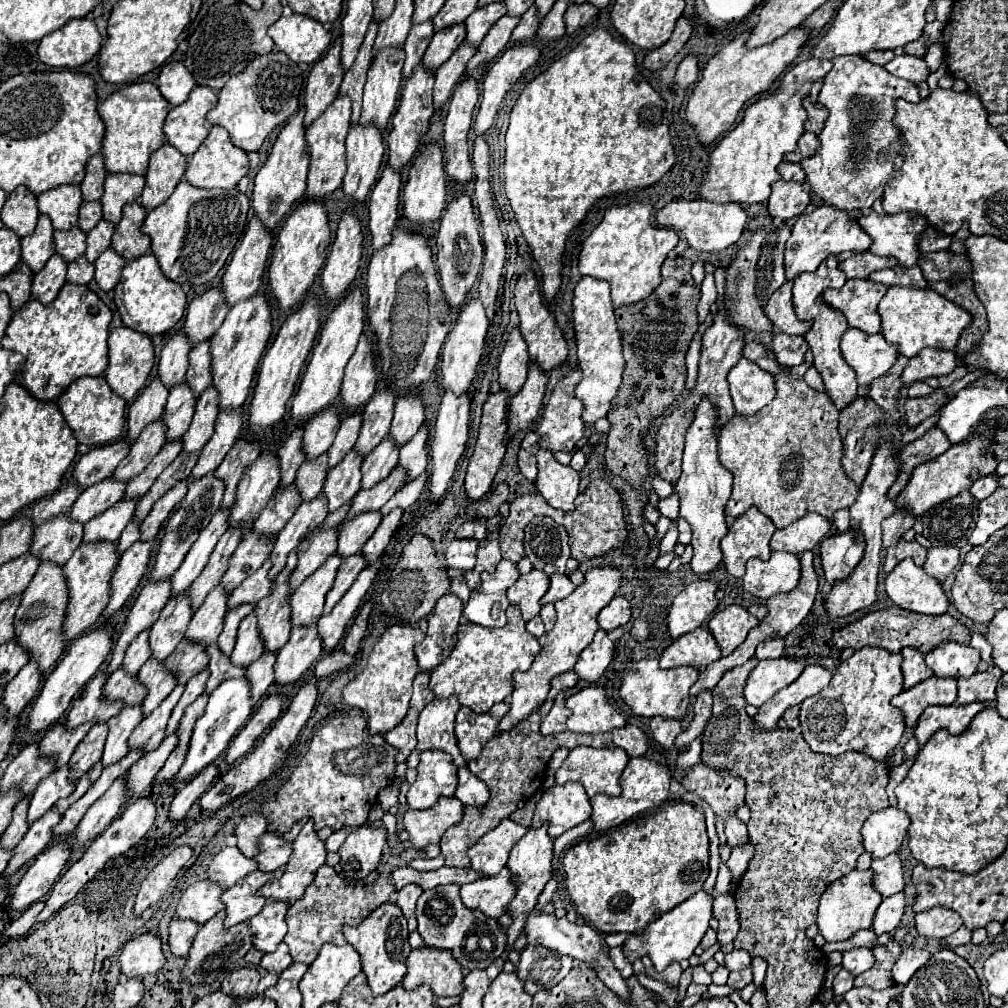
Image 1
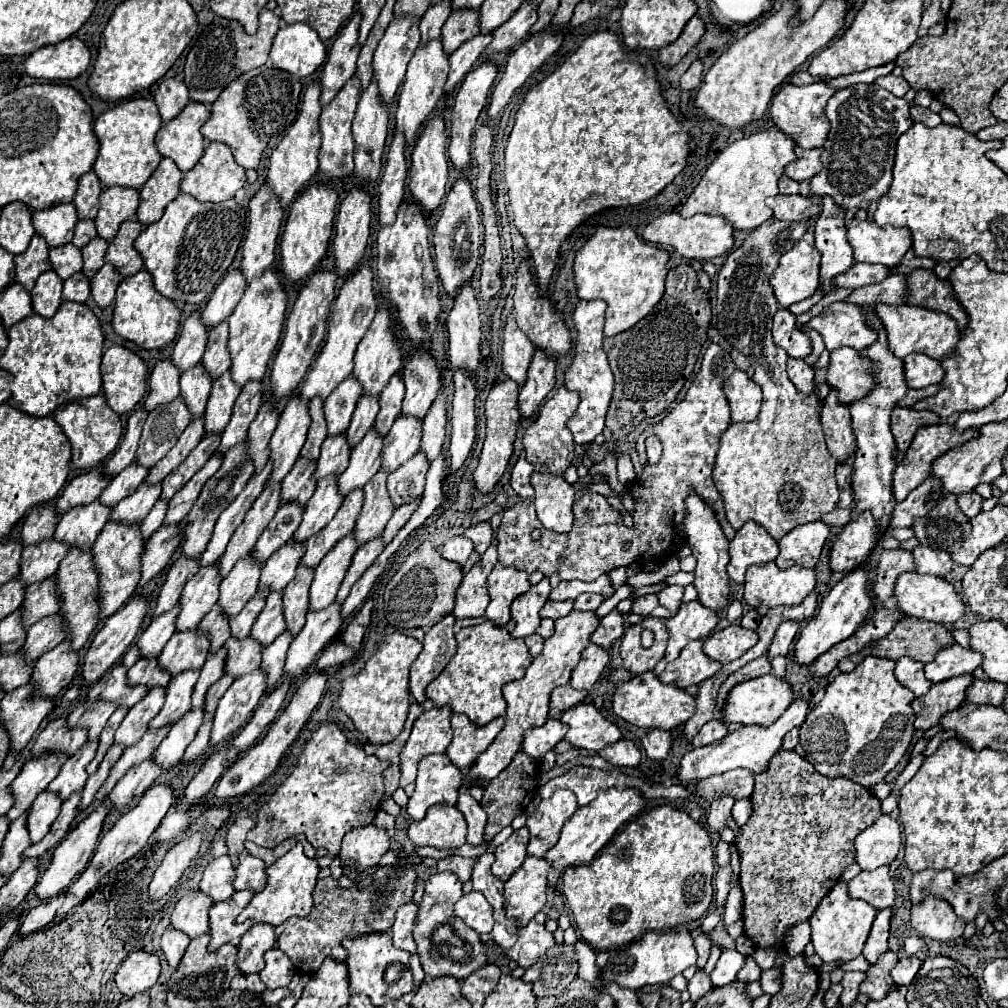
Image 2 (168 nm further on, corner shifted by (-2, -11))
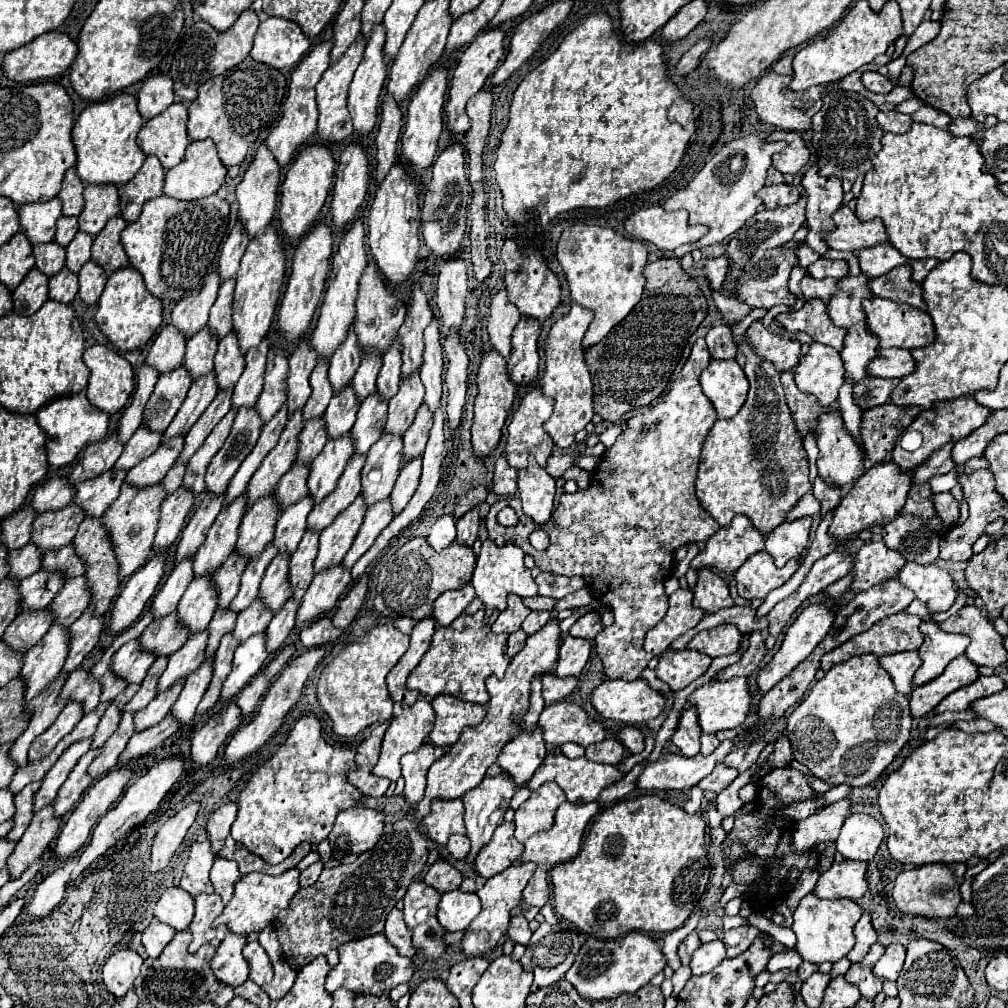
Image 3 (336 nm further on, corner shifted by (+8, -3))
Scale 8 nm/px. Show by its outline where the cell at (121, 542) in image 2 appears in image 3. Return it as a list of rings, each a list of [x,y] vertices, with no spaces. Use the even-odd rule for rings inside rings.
[[[123,482],[119,498],[103,514],[103,524],[109,528],[109,534],[113,540],[113,550],[119,562],[121,580],[129,578],[135,570],[139,570],[149,560],[153,552],[153,538],[159,524],[159,504],[165,500],[165,496],[167,492],[161,482],[147,488],[129,486],[127,482]]]

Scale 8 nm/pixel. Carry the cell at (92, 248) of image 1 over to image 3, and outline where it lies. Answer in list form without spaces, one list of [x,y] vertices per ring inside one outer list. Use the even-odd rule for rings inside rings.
[[[77,232],[73,242],[65,248],[67,250],[67,268],[71,272],[79,272],[79,268],[91,260],[91,244],[93,244],[93,236],[85,234],[85,232]]]

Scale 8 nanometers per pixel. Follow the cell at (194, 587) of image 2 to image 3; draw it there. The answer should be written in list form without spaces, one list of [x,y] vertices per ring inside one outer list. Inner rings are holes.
[[[243,494],[235,498],[229,506],[225,506],[217,520],[213,522],[207,540],[199,546],[195,558],[193,558],[193,570],[195,576],[201,574],[213,574],[233,552],[235,548],[235,538],[239,536],[239,522],[243,520],[243,514],[247,508],[243,506]]]

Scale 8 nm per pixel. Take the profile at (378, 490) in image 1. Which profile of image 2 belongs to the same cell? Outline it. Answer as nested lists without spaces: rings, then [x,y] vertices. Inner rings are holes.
[[[417,452],[411,460],[407,460],[403,466],[399,466],[395,472],[387,476],[387,492],[395,508],[405,502],[417,500],[423,494],[427,470],[429,464],[425,456]]]

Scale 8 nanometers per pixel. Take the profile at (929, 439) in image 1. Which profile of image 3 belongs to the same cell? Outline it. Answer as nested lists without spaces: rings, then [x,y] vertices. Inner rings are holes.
[[[963,396],[963,398],[957,398],[957,400],[953,400],[953,402],[939,402],[937,410],[923,410],[923,412],[917,416],[917,420],[907,428],[907,430],[919,430],[919,432],[923,434],[923,444],[921,444],[921,448],[917,448],[915,452],[905,452],[905,450],[897,444],[895,450],[893,450],[893,460],[899,462],[899,466],[901,466],[903,472],[911,472],[911,470],[915,470],[919,464],[923,464],[939,446],[943,446],[943,444],[947,444],[947,442],[957,442],[957,440],[969,436],[975,428],[983,426],[989,416],[991,416],[991,412],[989,412],[989,410],[983,410],[983,406],[979,406],[973,396]]]

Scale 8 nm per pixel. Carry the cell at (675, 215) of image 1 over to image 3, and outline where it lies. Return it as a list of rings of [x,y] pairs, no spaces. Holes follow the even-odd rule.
[[[661,206],[641,208],[625,220],[625,230],[631,238],[641,242],[651,242],[659,250],[675,250],[681,244],[697,242],[707,226],[689,226],[687,212],[668,212]]]

